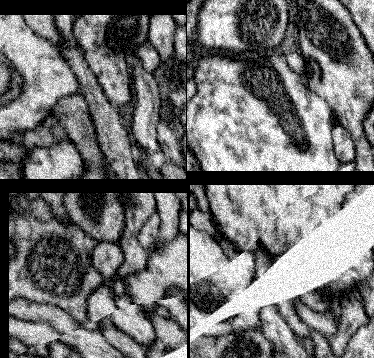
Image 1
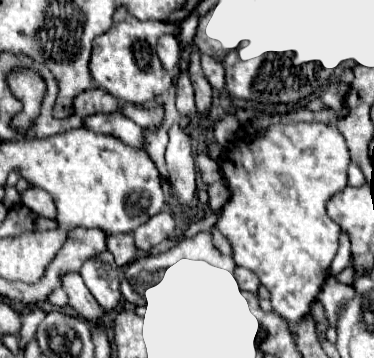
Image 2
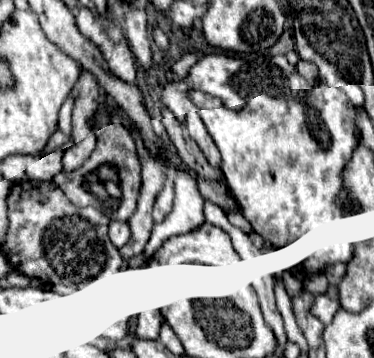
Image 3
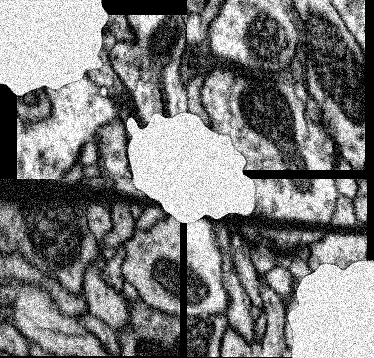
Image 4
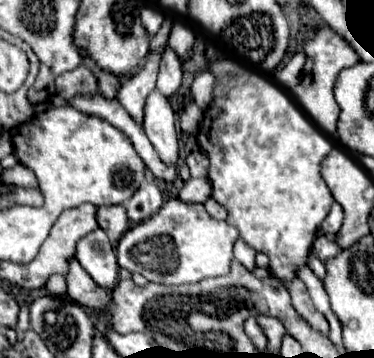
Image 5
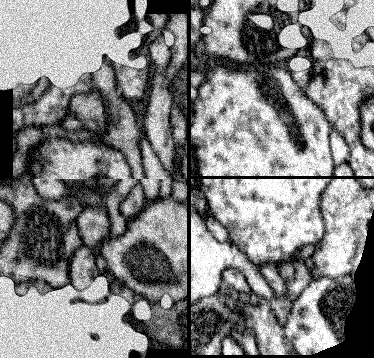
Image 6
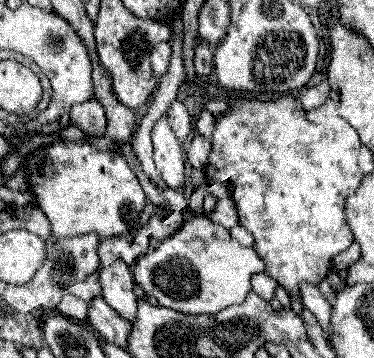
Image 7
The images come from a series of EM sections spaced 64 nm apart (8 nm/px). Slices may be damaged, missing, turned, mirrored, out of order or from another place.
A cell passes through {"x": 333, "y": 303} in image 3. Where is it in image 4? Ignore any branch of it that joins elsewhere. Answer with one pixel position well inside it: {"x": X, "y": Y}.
{"x": 281, "y": 281}

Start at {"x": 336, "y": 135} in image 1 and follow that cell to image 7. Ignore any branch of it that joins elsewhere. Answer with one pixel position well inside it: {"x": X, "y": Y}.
{"x": 367, "y": 166}

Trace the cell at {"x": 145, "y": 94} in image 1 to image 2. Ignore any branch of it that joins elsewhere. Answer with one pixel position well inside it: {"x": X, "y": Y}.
{"x": 179, "y": 158}

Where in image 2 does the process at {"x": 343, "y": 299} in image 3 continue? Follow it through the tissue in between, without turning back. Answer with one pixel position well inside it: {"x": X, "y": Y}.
{"x": 372, "y": 223}

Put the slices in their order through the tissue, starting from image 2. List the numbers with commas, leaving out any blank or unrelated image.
2, 5, 7, 6, 1, 4, 3

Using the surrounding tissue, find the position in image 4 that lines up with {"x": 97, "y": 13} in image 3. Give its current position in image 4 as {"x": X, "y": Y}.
{"x": 131, "y": 52}

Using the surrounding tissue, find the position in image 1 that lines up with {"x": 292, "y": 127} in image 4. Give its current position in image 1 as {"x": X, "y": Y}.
{"x": 285, "y": 89}

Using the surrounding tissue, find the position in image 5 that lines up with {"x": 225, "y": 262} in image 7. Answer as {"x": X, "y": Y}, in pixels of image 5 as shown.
{"x": 207, "y": 236}

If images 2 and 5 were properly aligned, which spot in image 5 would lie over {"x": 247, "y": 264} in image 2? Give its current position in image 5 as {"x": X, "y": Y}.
{"x": 237, "y": 231}

